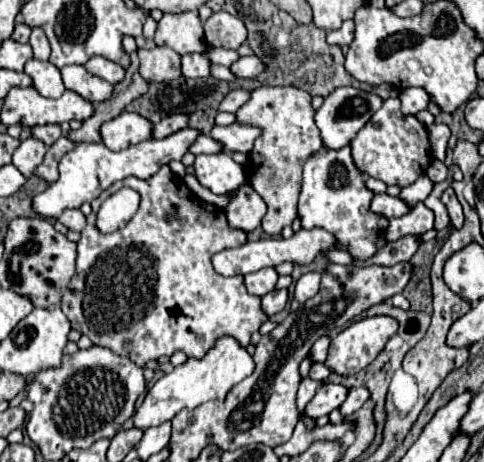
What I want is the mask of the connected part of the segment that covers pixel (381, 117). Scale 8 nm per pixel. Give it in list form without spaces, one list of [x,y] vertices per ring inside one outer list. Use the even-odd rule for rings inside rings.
[[[387,99],[383,107],[367,121],[367,125],[351,141],[355,165],[361,173],[381,179],[387,185],[411,185],[419,175],[423,175],[433,159],[429,135],[425,125],[421,125],[413,115],[405,115],[399,109],[399,99]]]

